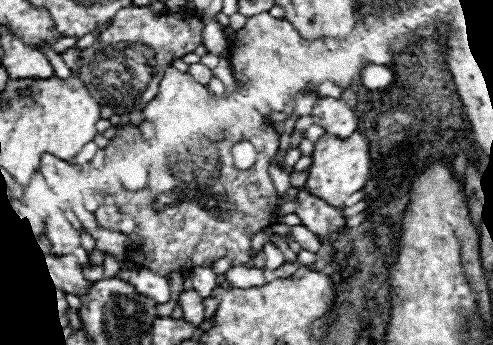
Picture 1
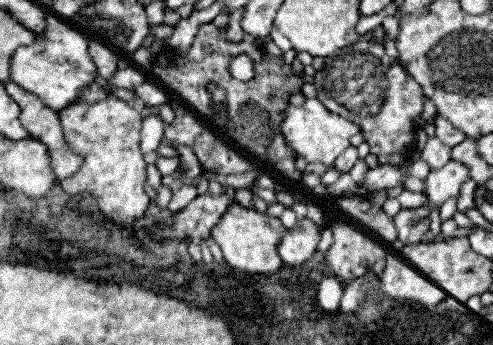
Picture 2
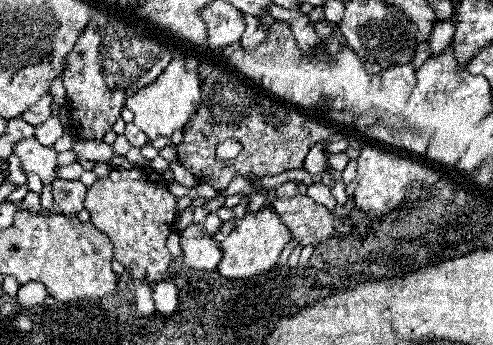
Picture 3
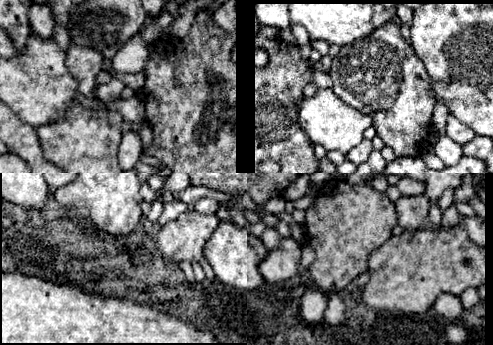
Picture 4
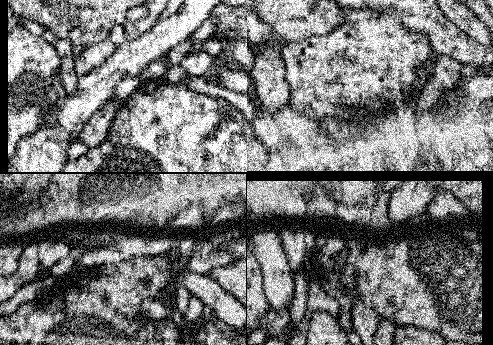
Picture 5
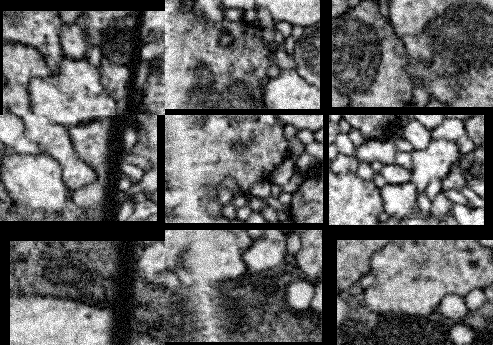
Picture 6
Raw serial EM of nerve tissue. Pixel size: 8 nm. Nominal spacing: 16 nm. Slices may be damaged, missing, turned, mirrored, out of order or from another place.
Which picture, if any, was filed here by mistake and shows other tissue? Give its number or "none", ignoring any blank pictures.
5

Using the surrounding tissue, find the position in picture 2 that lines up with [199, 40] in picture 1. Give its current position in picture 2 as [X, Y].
[380, 161]

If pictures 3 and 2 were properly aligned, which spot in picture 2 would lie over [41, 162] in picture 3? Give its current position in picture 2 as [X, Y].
[441, 189]

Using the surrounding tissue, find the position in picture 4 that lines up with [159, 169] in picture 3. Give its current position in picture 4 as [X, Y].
[321, 181]

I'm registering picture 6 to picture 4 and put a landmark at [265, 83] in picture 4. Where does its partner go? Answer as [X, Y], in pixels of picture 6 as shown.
[231, 64]

